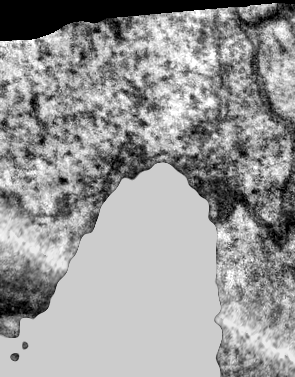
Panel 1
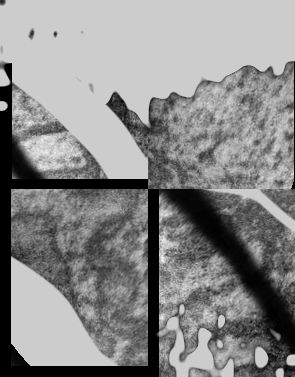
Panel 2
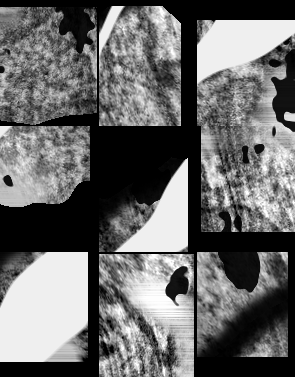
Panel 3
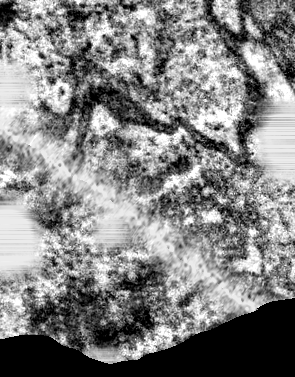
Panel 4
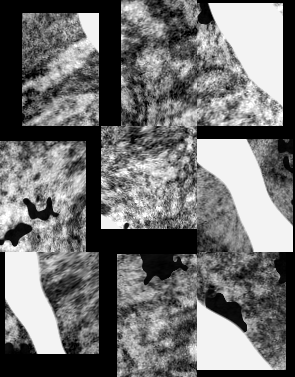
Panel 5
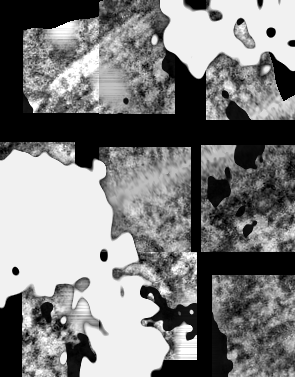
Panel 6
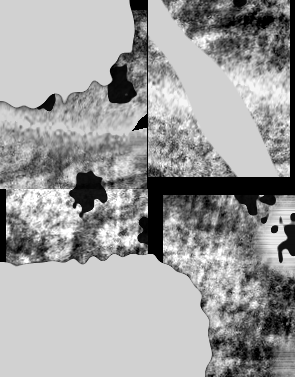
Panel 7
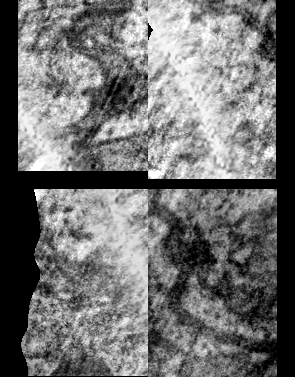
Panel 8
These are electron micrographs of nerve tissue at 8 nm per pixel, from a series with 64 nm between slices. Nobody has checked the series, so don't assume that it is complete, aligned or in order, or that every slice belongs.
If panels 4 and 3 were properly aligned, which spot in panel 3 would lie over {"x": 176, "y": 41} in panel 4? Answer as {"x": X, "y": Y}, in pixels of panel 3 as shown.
{"x": 109, "y": 79}

